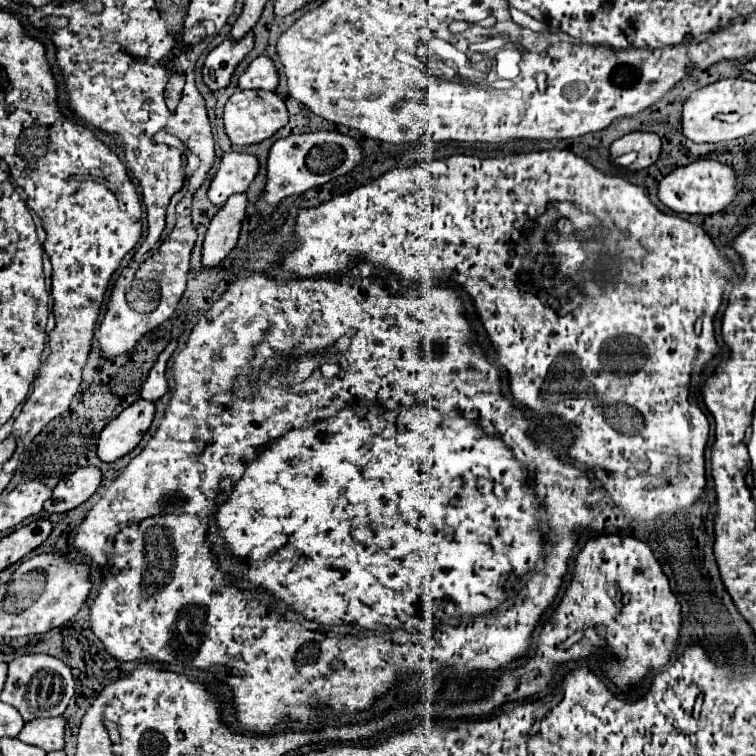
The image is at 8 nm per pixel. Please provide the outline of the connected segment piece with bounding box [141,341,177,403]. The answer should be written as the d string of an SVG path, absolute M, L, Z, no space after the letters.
M171 341L171 343L167 345L167 349L159 355L157 363L153 365L153 369L151 369L149 377L147 377L147 381L145 381L143 387L141 387L141 399L143 399L143 401L153 401L153 403L155 403L157 399L161 399L161 397L165 395L165 391L167 391L165 367L167 367L167 361L169 361L171 353L175 351L175 347L177 347L177 341Z

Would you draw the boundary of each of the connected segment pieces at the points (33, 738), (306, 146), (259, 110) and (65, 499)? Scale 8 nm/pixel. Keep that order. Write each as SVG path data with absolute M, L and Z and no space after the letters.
M49 717L49 719L35 719L33 723L25 723L19 737L27 745L41 747L43 751L59 751L63 749L63 731L65 719L63 717Z
M315 131L291 135L273 143L267 159L267 185L255 203L261 217L269 217L273 209L291 195L305 193L307 189L329 183L331 179L349 173L361 161L361 145L349 135L337 131Z
M237 89L225 103L225 113L223 113L225 133L231 139L231 143L239 147L257 145L273 137L281 127L287 125L287 121L289 121L287 107L283 99L273 91L239 91Z
M83 467L77 469L73 475L65 477L55 489L53 497L45 501L45 511L47 513L67 513L81 503L85 503L95 489L101 483L101 471L95 467Z

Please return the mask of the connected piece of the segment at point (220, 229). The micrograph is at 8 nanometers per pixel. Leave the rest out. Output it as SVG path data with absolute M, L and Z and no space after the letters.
M245 193L233 195L233 199L229 199L229 203L221 211L217 211L217 215L211 219L203 241L203 259L201 259L203 267L209 269L217 267L235 247L241 221L245 217L245 207L247 207Z

